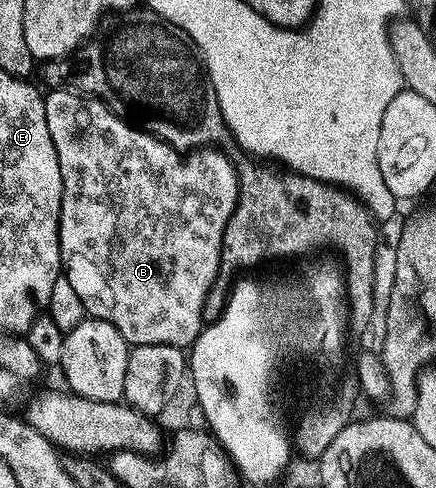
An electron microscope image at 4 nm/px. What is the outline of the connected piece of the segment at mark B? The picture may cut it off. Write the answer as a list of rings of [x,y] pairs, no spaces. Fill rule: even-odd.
[[[74,90],[55,92],[46,97],[49,134],[53,134],[53,146],[57,146],[57,158],[61,162],[63,179],[63,205],[61,206],[61,254],[65,279],[81,298],[88,317],[104,320],[114,326],[127,343],[141,346],[173,346],[190,350],[199,340],[205,327],[203,311],[207,308],[207,295],[223,268],[223,239],[225,230],[239,205],[239,170],[223,150],[196,150],[190,154],[170,148],[163,140],[150,136],[142,127],[115,116],[100,100],[90,99]]]

